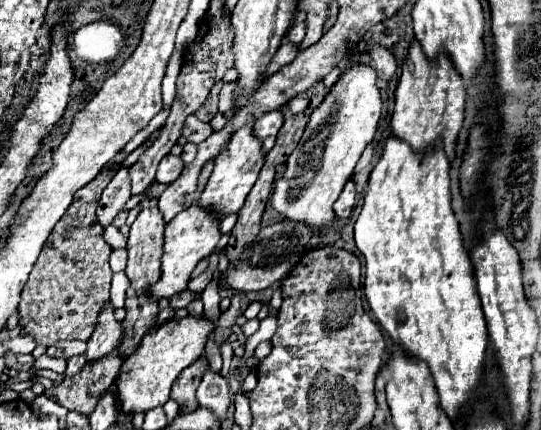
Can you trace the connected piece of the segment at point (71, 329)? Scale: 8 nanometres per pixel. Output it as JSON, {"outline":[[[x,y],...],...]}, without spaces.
{"outline":[[[99,173],[89,185],[75,193],[69,213],[55,225],[37,265],[33,267],[19,303],[21,333],[35,335],[37,343],[53,345],[63,339],[87,341],[97,325],[97,317],[105,301],[109,301],[111,247],[103,239],[103,227],[97,223],[95,209],[111,173]]]}

